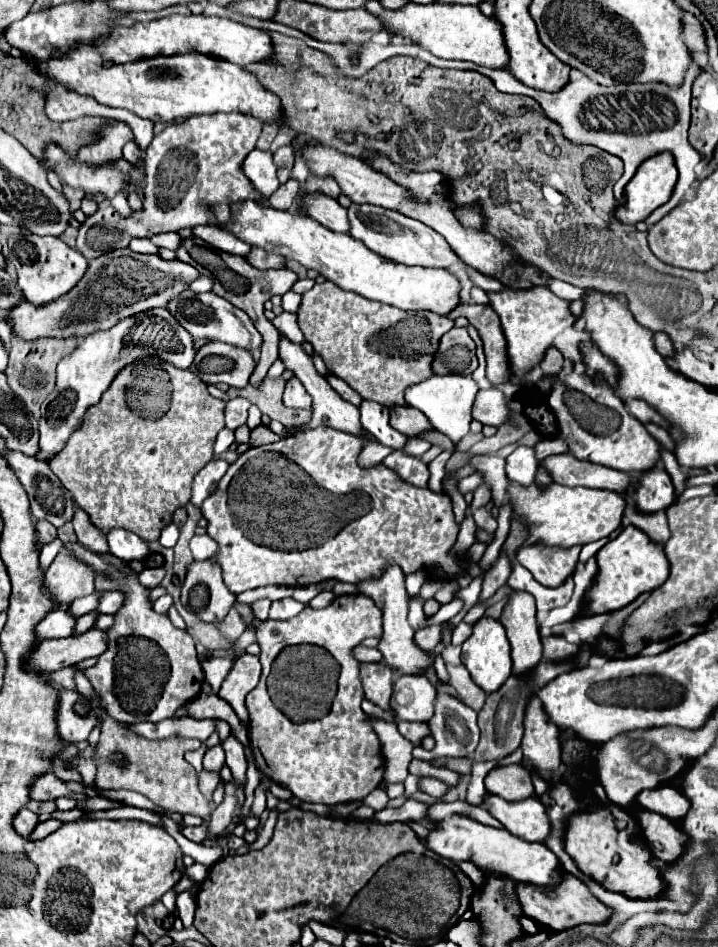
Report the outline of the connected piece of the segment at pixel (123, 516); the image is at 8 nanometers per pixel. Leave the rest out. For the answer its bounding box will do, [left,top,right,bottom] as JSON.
[50,358,226,540]

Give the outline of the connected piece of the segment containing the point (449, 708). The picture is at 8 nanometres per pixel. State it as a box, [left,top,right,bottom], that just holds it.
[412,694,480,760]

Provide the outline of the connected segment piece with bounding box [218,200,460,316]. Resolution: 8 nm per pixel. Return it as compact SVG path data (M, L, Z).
M240 200L230 204L230 212L232 218L228 222L218 222L224 230L232 232L236 238L254 248L278 252L278 256L284 256L286 260L296 260L304 268L316 270L342 290L352 290L368 300L376 300L402 310L430 310L442 316L458 306L460 284L448 270L418 268L386 260L352 236L330 232L330 228L318 224L302 210L276 210L264 202Z

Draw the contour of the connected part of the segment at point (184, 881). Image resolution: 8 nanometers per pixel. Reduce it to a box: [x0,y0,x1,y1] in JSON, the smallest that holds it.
[174,875,198,902]

